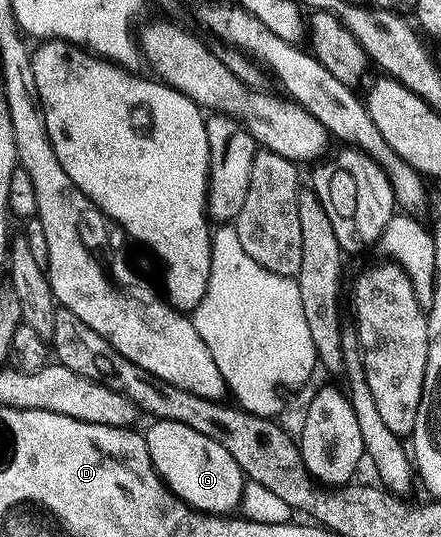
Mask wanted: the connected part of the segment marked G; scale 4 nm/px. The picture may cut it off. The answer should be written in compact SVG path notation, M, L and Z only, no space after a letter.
M158 420L152 425L145 433L152 463L178 500L205 515L229 515L242 504L247 479L229 451L185 424Z

